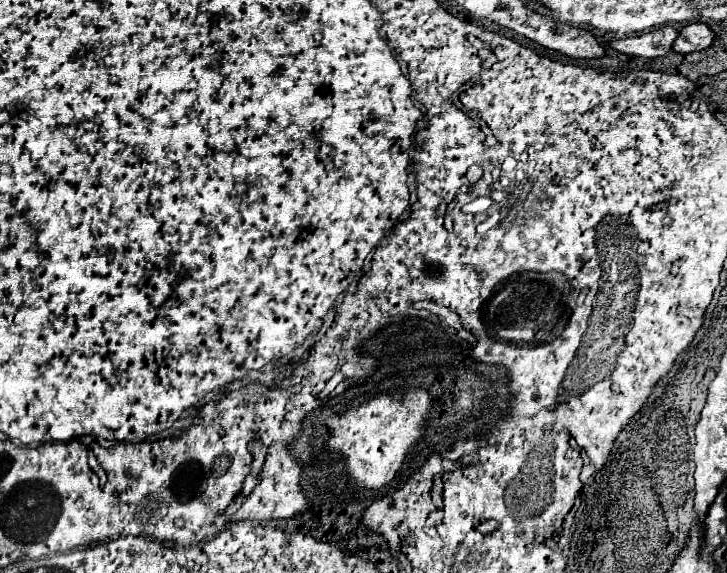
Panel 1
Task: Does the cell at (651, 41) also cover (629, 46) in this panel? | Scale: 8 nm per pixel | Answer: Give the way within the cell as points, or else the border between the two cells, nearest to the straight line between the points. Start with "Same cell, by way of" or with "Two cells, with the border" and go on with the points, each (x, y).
Same cell, by way of (640, 41)

